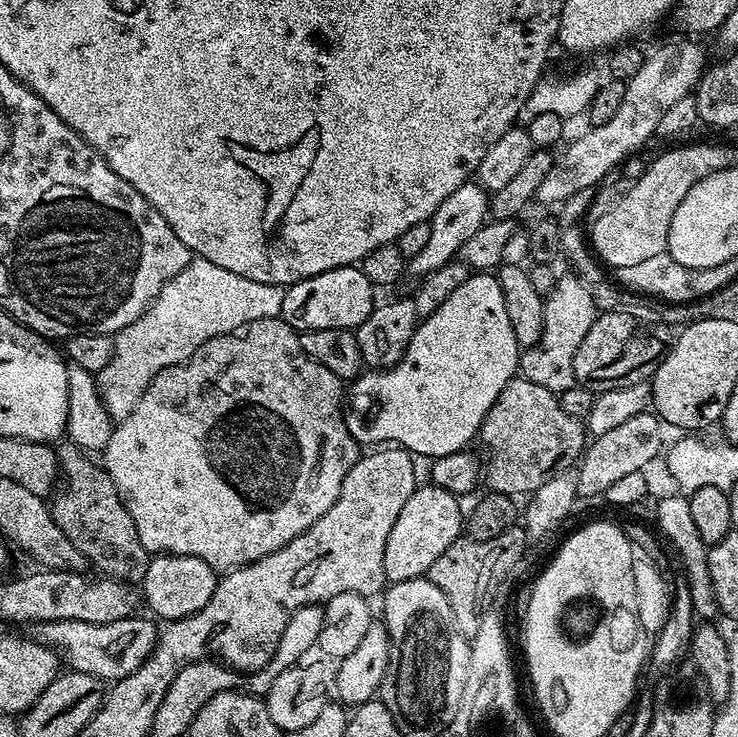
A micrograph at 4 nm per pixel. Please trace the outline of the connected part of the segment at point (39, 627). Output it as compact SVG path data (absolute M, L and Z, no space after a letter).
M127 616L118 622L105 624L73 620L34 624L31 625L30 636L39 644L59 650L69 669L92 675L99 682L115 682L134 674L134 670L138 670L138 666L142 666L156 648L158 628L151 624L151 619L143 620L142 616Z

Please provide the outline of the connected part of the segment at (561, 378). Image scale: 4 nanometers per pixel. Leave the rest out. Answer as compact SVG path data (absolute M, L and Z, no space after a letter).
M561 275L556 285L544 296L546 326L542 326L542 338L533 348L521 351L518 365L519 375L525 376L538 386L546 386L546 390L557 394L577 387L574 354L578 354L578 346L582 346L586 330L590 330L598 315L592 289L579 276L567 275Z

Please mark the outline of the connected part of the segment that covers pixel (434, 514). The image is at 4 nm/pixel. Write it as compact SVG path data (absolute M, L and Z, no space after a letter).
M431 482L421 483L414 494L406 498L406 506L402 506L402 514L398 514L398 522L394 522L390 538L386 538L386 554L382 558L384 578L389 585L427 576L430 566L434 566L446 546L460 539L466 524L465 513L460 513L460 504L453 492L442 490Z

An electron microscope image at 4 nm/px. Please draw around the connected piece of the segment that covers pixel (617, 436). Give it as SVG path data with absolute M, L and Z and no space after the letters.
M647 410L623 422L622 426L595 437L585 447L584 455L580 457L574 472L577 493L581 497L600 498L606 490L610 490L613 482L623 478L625 474L644 472L647 464L660 452L660 428L662 429L660 417Z

